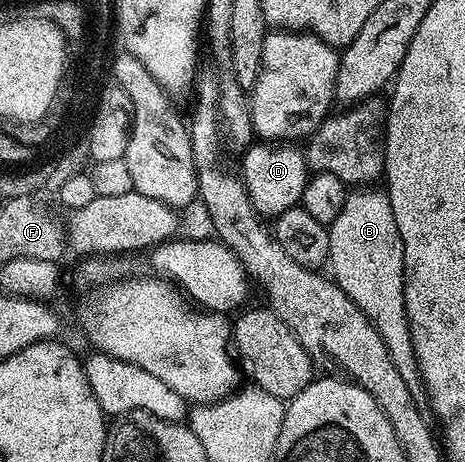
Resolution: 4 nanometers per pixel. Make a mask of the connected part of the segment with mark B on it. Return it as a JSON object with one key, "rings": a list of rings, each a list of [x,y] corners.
{"rings":[[[355,187],[348,192],[345,207],[337,219],[328,228],[329,235],[329,270],[336,285],[361,307],[361,311],[373,323],[377,335],[381,335],[381,343],[385,343],[385,351],[389,351],[389,359],[393,359],[393,367],[401,374],[401,379],[409,387],[409,395],[422,402],[427,396],[427,387],[423,382],[422,371],[419,369],[417,355],[411,338],[411,324],[407,318],[405,305],[405,283],[403,268],[405,267],[405,251],[401,243],[401,231],[397,231],[397,219],[393,219],[393,207],[389,203],[386,192],[379,187]]]}

